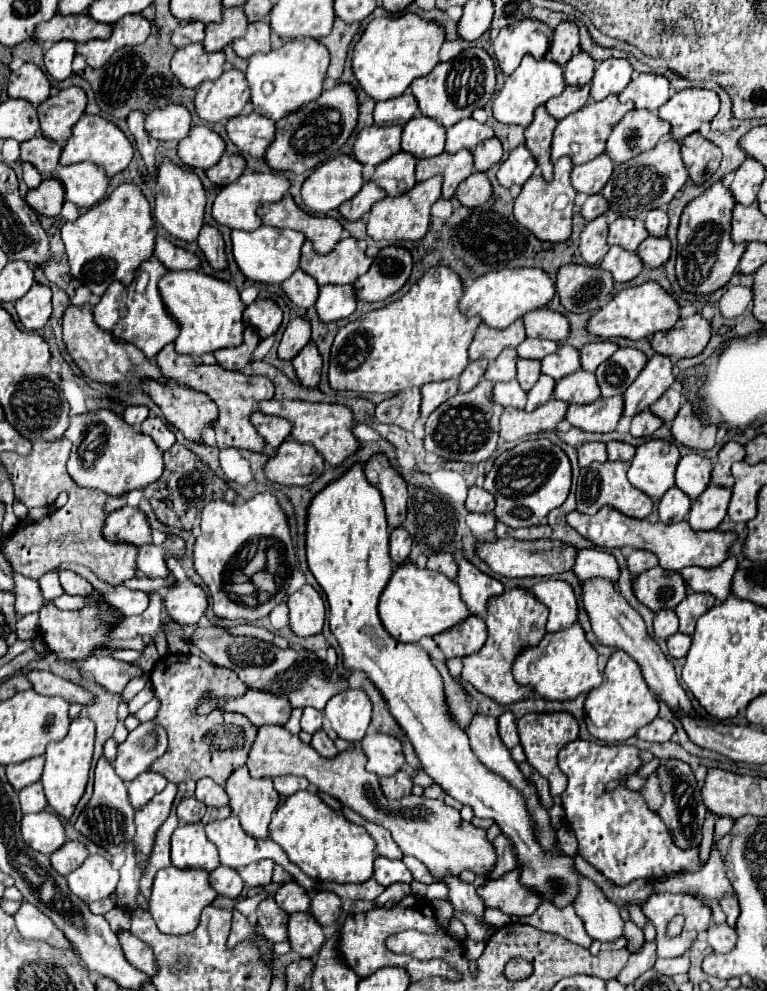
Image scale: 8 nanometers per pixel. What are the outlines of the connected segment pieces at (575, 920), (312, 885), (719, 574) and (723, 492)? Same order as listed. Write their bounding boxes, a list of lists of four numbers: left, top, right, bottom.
[[514,900,592,948],[204,816,318,892],[682,558,736,600],[688,484,730,530]]

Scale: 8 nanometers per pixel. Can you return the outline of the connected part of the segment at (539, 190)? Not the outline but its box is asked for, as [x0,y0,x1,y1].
[514,156,576,242]

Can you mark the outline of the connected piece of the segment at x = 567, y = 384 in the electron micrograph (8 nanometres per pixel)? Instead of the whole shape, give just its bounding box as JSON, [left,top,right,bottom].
[554,370,600,404]

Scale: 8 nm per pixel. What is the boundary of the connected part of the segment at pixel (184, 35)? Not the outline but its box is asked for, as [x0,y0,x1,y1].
[172,22,204,48]

